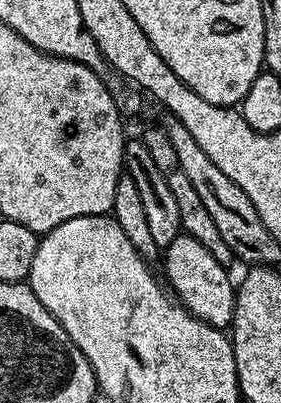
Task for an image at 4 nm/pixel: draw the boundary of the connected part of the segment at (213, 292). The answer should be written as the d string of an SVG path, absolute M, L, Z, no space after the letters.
M181 232L172 243L165 246L166 277L170 280L169 288L173 296L194 317L199 317L204 323L212 327L225 330L234 320L235 282L230 282L227 266L222 265L212 255L204 243L192 239L188 234Z

